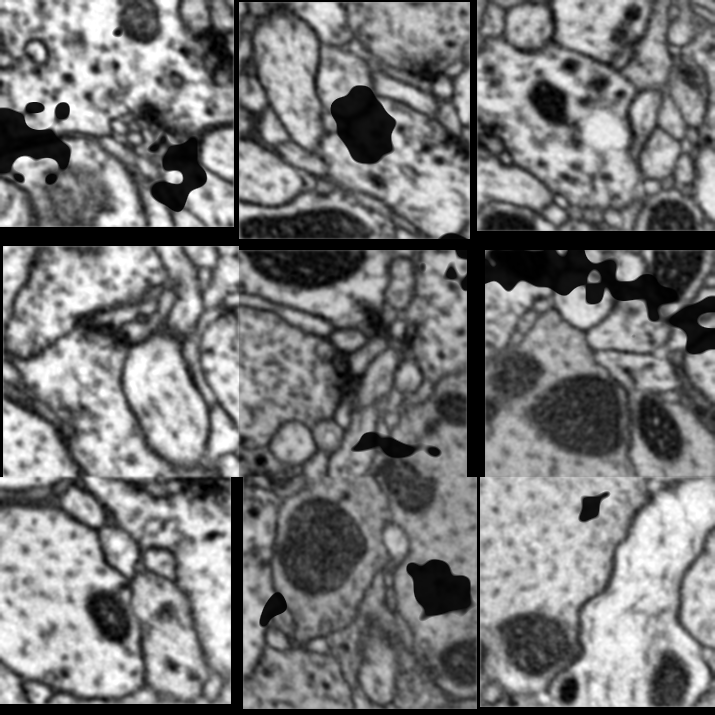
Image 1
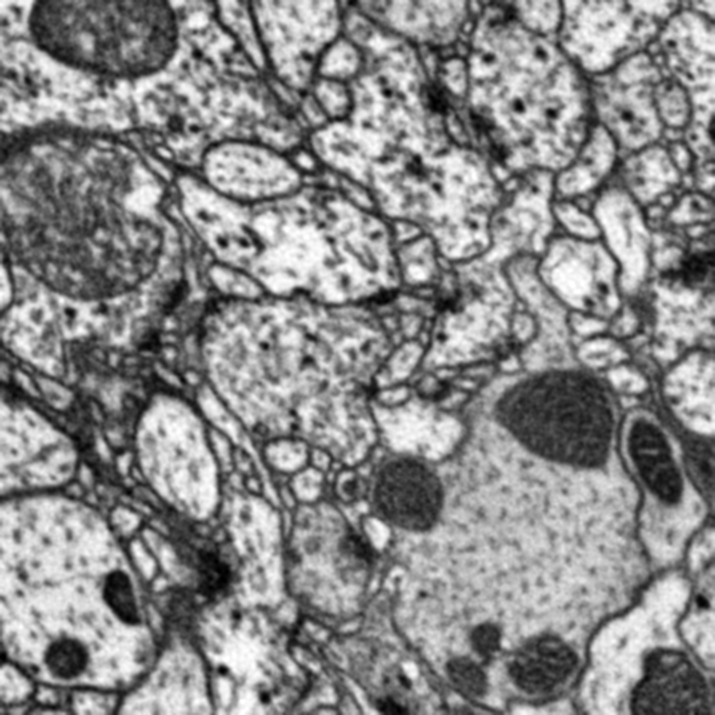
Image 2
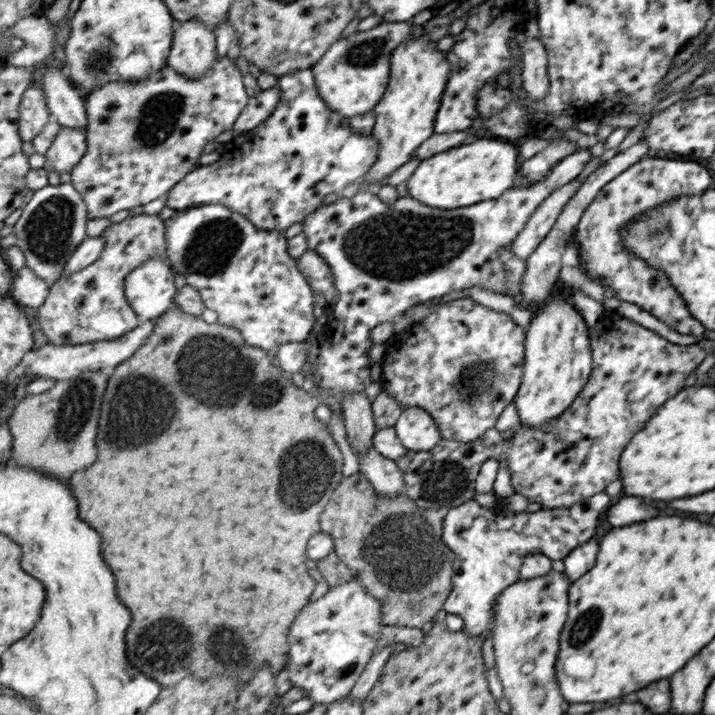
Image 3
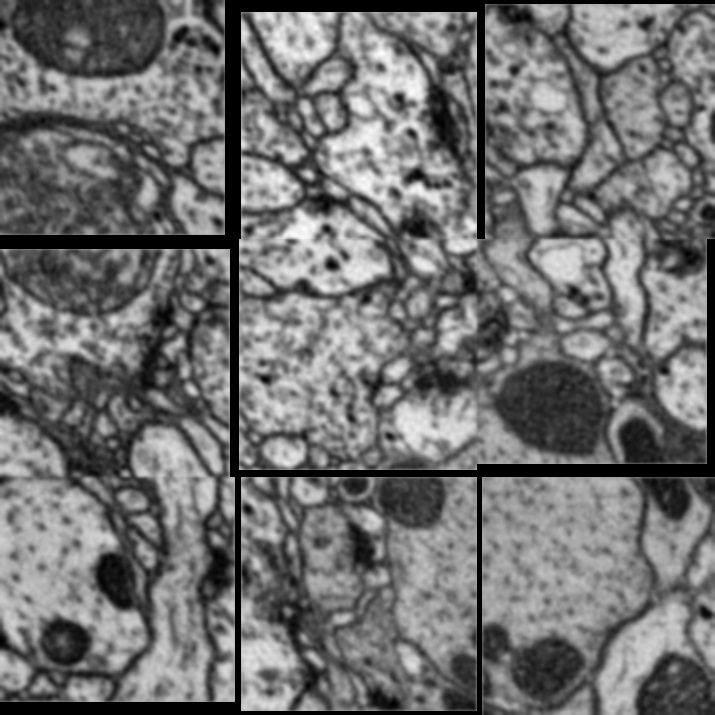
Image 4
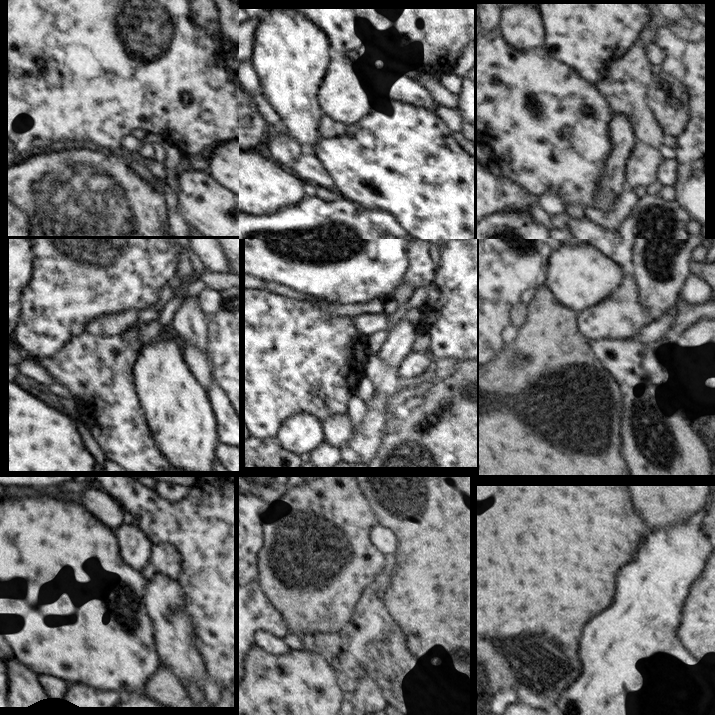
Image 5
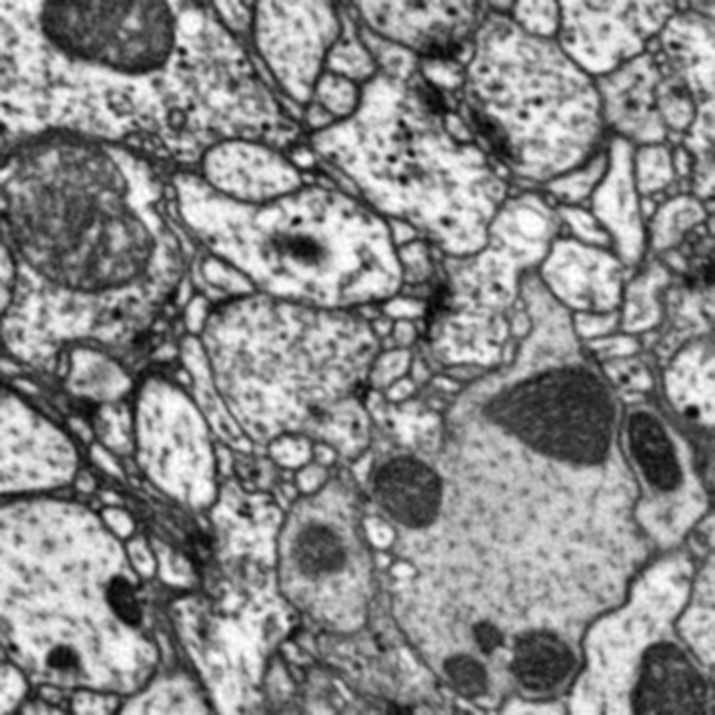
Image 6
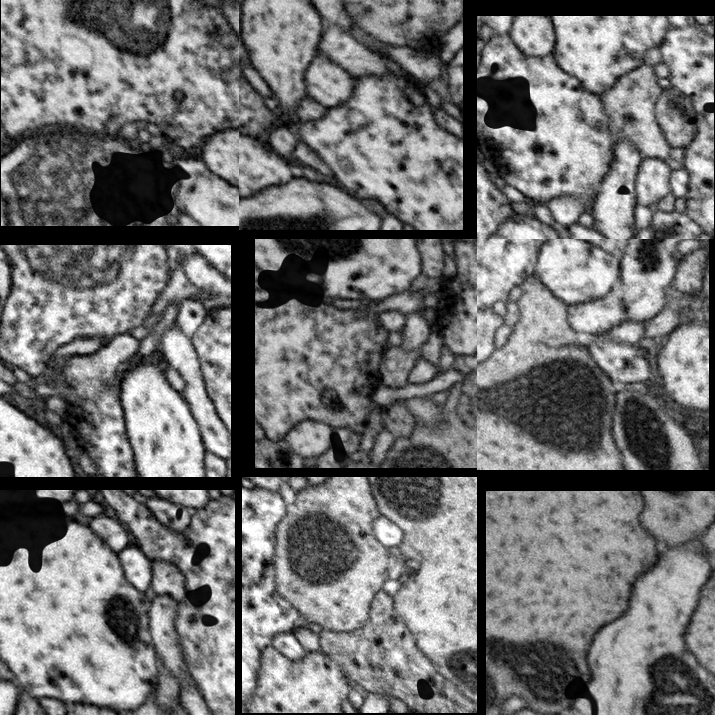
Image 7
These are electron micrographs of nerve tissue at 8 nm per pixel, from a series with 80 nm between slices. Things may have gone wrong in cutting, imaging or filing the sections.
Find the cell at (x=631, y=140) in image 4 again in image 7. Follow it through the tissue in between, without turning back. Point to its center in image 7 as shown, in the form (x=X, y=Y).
(x=630, y=105)

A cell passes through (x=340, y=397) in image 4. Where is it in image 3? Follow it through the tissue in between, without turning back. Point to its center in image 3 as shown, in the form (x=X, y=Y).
(x=463, y=363)

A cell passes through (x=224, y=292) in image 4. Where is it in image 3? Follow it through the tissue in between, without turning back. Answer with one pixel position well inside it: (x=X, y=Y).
(x=539, y=224)

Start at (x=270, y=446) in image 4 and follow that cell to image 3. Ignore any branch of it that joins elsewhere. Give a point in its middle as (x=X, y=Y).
(x=414, y=429)

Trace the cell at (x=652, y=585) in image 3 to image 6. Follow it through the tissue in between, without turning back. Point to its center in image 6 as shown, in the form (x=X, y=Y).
(x=72, y=612)

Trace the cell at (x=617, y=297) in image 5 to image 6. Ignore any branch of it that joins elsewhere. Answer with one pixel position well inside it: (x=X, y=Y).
(x=589, y=325)

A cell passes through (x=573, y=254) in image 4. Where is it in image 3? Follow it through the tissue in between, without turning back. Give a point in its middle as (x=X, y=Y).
(x=150, y=288)

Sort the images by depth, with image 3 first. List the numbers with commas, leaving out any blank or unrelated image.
3, 1, 5, 7, 6, 2, 4

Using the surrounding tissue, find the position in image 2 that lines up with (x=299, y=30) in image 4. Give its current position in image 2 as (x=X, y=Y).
(x=297, y=19)

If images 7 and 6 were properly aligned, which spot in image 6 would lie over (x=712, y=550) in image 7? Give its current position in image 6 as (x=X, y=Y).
(x=704, y=536)

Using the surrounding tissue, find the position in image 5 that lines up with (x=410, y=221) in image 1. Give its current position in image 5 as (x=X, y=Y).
(x=414, y=231)

